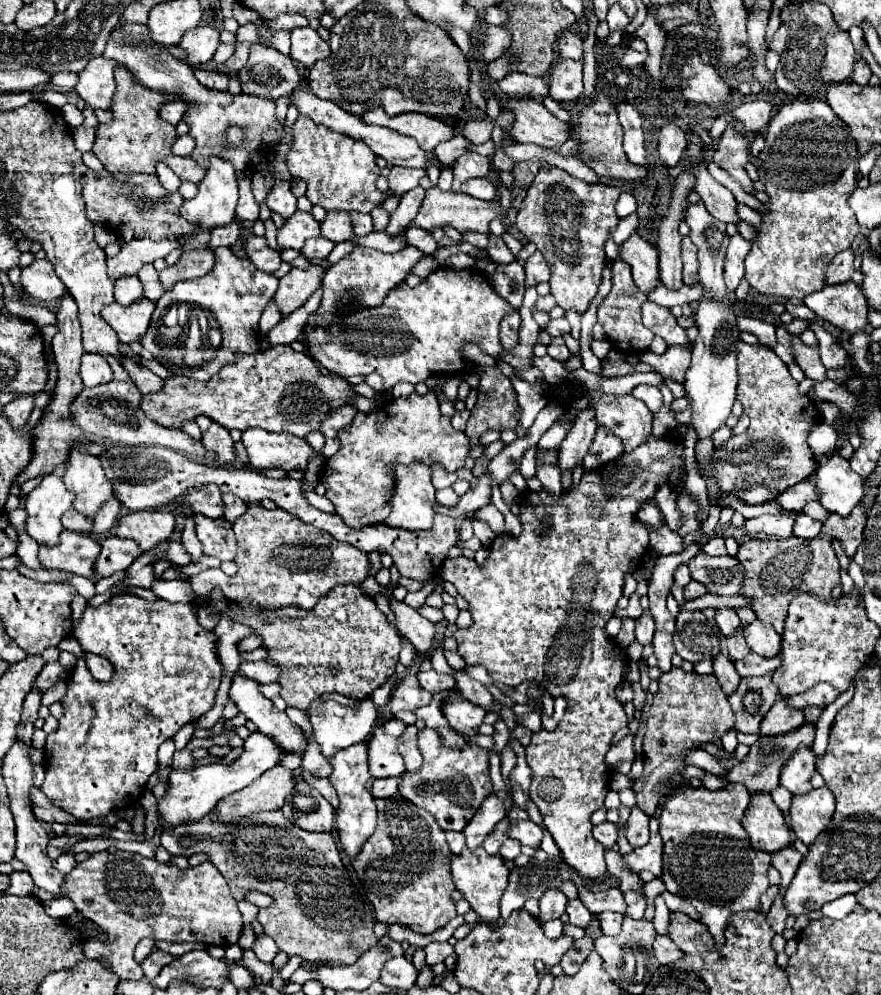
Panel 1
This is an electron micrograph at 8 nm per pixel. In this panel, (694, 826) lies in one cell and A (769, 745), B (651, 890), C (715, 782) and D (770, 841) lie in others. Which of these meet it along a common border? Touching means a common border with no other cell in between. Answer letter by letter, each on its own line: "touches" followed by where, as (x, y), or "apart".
A: touches (743, 785)
B: touches (663, 882)
C: touches (716, 789)
D: touches (748, 833)

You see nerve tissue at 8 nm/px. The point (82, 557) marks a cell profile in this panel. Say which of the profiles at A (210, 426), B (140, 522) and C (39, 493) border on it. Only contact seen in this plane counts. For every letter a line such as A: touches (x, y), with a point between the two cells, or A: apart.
A: apart
B: apart
C: touches (56, 543)

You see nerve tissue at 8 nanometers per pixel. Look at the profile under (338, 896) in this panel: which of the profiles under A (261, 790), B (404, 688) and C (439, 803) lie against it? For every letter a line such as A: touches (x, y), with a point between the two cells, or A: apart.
A: touches (243, 817)
B: apart
C: apart

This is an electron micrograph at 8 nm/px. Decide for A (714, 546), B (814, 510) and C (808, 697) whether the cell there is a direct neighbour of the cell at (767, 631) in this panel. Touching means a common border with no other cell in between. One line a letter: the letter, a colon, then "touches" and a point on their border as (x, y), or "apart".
A: apart
B: apart
C: apart

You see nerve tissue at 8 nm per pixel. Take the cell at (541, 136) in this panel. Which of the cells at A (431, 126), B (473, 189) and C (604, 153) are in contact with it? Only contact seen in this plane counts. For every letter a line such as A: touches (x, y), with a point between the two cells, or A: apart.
A: apart
B: apart
C: touches (568, 139)

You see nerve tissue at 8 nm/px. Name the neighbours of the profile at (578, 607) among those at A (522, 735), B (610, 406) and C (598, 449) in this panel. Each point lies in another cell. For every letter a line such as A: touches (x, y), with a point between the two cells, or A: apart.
A: touches (531, 740)
B: touches (638, 445)
C: touches (606, 463)

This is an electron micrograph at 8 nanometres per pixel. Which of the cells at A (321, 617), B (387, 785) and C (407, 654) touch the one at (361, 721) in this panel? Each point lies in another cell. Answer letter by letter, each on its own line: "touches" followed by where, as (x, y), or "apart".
A: touches (311, 702)
B: apart
C: apart

